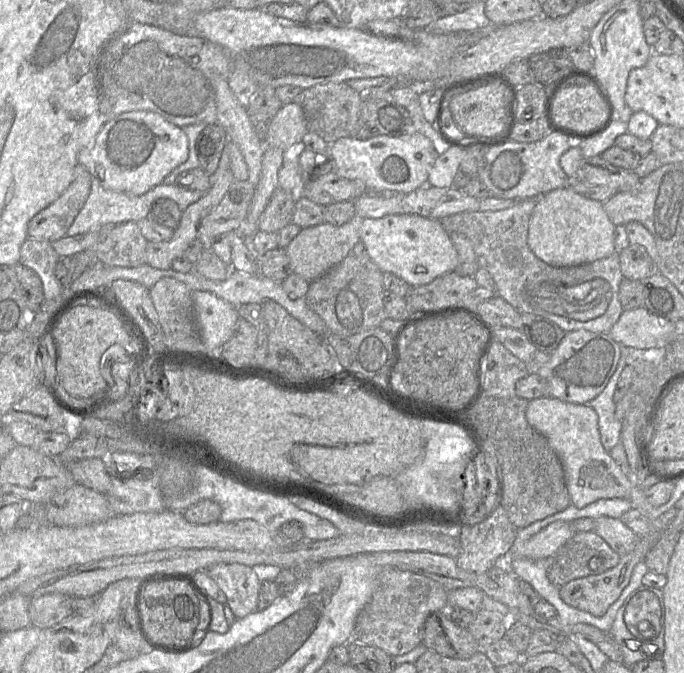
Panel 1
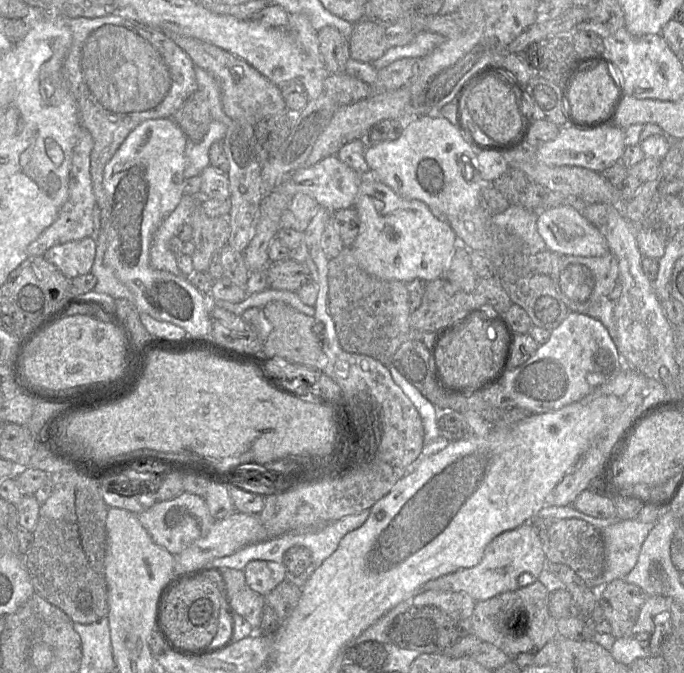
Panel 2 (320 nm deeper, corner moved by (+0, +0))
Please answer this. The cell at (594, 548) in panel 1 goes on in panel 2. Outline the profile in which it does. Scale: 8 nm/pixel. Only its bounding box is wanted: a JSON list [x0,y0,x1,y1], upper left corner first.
[538,518,605,588]

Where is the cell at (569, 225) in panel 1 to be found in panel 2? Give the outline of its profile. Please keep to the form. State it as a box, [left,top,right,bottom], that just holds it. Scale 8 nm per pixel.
[537,205,608,257]

